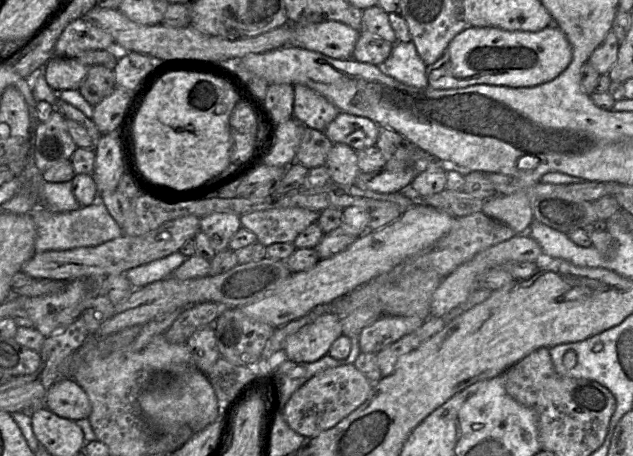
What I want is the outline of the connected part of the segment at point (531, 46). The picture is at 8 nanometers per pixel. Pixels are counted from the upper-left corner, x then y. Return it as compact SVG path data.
M554 23L538 32L507 31L495 27L467 27L457 34L442 56L426 66L428 87L436 90L476 84L531 87L558 77L572 60L572 48Z

